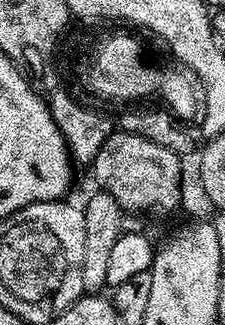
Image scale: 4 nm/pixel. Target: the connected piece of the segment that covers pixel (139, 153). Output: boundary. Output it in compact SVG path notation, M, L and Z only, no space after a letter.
M115 130L108 134L95 155L93 169L99 183L96 185L108 192L123 207L124 213L171 212L183 196L183 168L179 160L180 153L165 150L165 146L149 142L149 138Z

